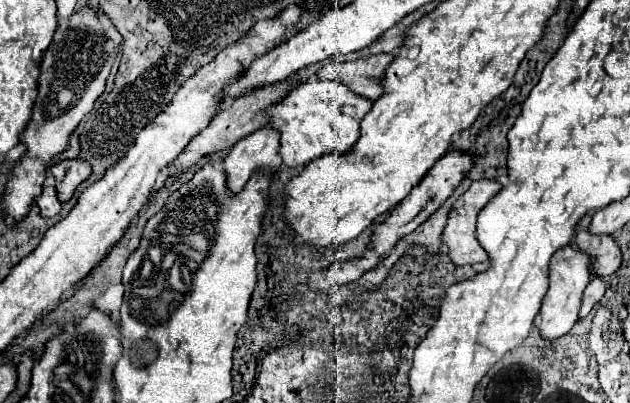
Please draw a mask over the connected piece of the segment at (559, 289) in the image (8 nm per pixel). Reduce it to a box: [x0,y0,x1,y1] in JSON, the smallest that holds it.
[539,245,591,343]

